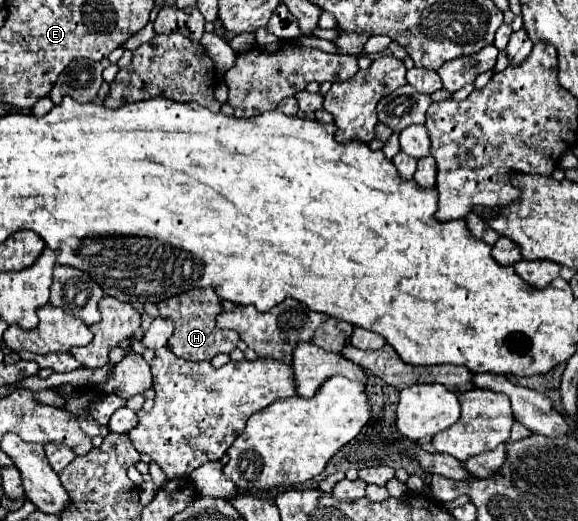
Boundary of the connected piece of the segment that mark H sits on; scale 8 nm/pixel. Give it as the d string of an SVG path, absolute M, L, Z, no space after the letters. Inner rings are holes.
M196 288L196 290L184 292L184 294L178 294L174 298L162 300L158 304L158 310L160 310L162 318L170 318L176 326L172 338L168 340L168 346L178 358L212 360L220 352L230 354L240 340L240 336L234 330L216 328L216 316L222 312L222 302L210 288Z

